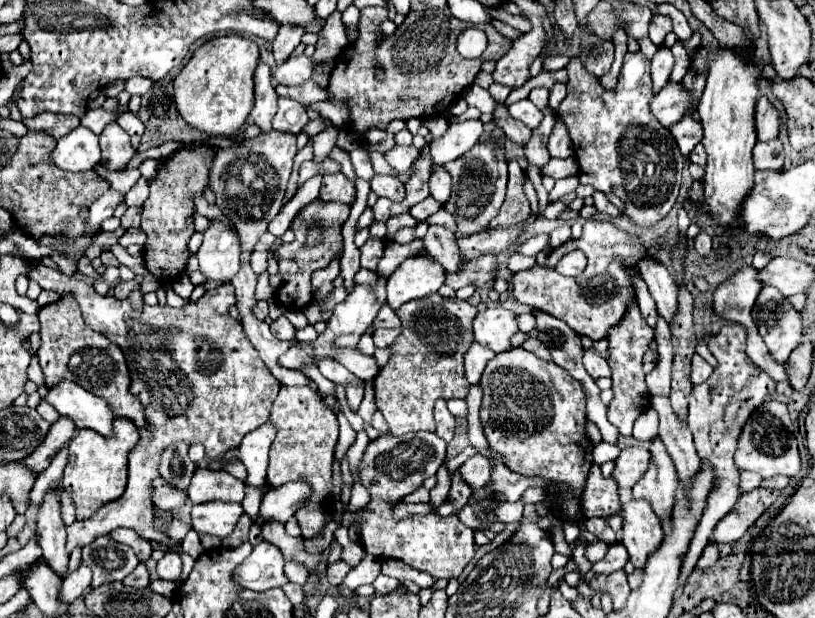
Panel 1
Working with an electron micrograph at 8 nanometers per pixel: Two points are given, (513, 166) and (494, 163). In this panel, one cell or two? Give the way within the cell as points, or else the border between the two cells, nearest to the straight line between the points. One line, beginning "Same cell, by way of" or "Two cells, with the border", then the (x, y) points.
Two cells, with the border (487, 229), (487, 223), (490, 223), (490, 220), (494, 219), (495, 215), (498, 214), (502, 207), (503, 199), (506, 197), (509, 174), (508, 160)

